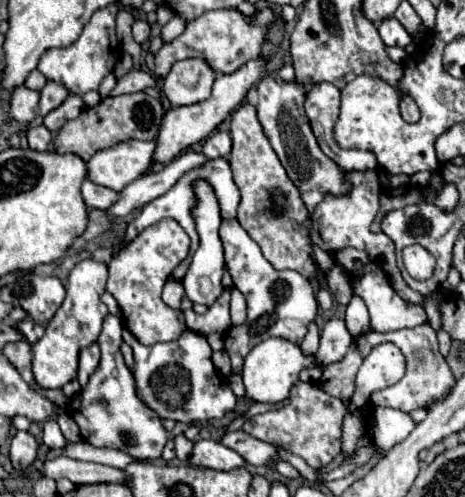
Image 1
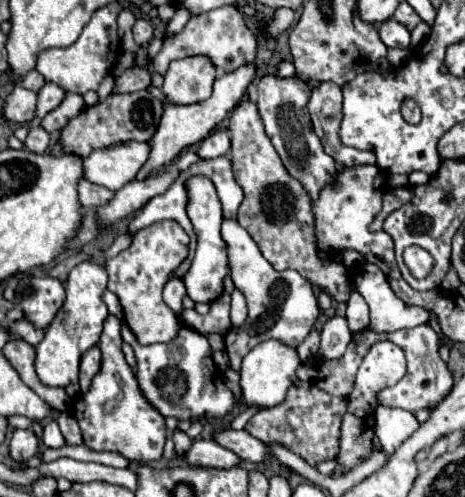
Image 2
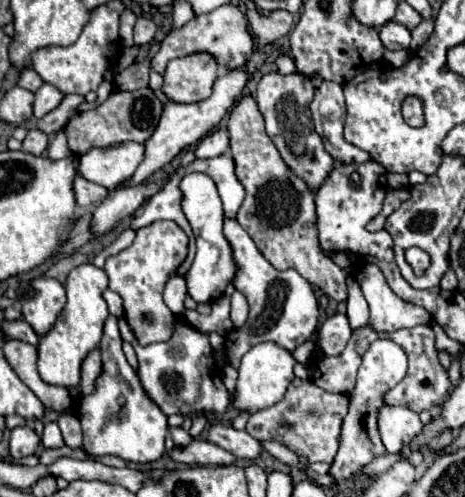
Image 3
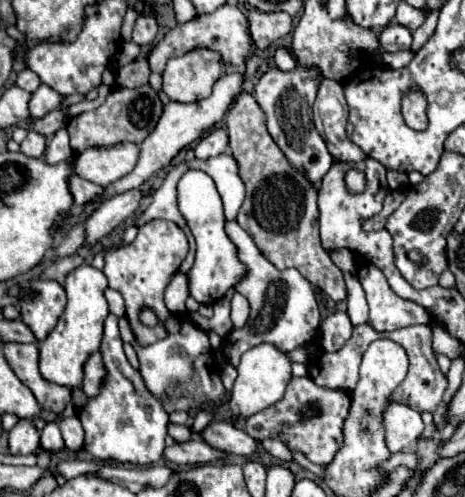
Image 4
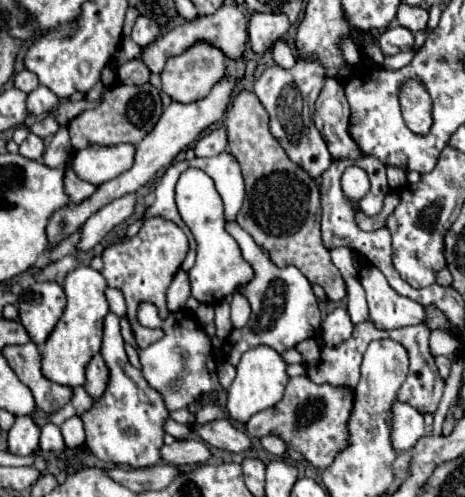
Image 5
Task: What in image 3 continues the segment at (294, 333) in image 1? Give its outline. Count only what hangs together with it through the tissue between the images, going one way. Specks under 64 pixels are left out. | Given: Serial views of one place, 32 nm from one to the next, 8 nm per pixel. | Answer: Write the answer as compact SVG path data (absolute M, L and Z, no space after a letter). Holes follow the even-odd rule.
M236 220L224 222L224 236L228 236L228 242L232 244L234 260L240 268L236 274L236 280L234 280L234 288L238 292L242 292L250 304L250 316L248 316L244 328L238 328L236 334L228 332L224 338L224 352L226 352L228 362L234 368L238 368L244 352L248 352L252 346L262 344L262 342L274 342L292 352L296 346L310 340L318 328L318 316L320 316L318 300L314 296L310 282L306 278L302 278L294 268L284 270L284 272L276 270L260 254L254 240L248 236L248 232Z

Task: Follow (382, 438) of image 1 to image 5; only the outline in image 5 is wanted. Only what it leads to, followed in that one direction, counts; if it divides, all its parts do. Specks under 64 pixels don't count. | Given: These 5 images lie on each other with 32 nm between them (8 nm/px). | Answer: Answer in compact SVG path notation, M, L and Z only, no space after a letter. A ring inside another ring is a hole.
M396 402L392 408L392 446L398 452L408 452L424 436L424 416L406 402Z

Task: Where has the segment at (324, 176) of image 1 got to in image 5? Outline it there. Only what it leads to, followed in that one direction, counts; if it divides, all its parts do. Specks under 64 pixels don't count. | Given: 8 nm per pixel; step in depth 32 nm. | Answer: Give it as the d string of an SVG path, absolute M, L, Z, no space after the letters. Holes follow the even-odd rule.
M310 54L306 58L298 58L294 68L286 70L278 64L268 66L262 76L254 82L254 94L260 98L260 102L264 104L264 108L270 114L270 132L274 134L274 138L278 142L282 142L282 148L286 150L286 154L298 164L302 166L312 178L320 178L326 168L332 162L332 156L326 148L324 138L314 132L314 102L318 98L318 94L324 88L328 74L326 68L322 66L322 62Z

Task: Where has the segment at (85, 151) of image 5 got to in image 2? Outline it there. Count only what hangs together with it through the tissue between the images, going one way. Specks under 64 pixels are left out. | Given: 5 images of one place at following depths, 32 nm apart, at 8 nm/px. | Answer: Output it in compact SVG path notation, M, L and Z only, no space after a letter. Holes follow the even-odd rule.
M122 142L110 148L92 150L90 156L82 158L84 178L110 190L120 190L124 184L134 180L146 158L146 142Z

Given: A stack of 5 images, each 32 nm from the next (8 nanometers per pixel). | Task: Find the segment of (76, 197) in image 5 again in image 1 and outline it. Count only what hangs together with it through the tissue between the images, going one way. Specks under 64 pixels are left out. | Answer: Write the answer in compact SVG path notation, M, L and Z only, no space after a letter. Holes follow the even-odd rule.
M90 180L82 182L80 192L82 192L82 200L88 208L100 208L100 210L110 208L112 202L116 202L116 198L118 198L118 192L114 192L110 188L104 188L104 186L98 186Z

